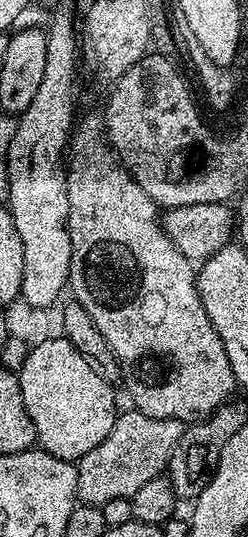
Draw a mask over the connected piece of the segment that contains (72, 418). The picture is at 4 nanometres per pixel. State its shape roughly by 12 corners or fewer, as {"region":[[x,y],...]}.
{"region":[[66,337],[17,372],[38,448],[75,463],[117,416],[116,390]]}

